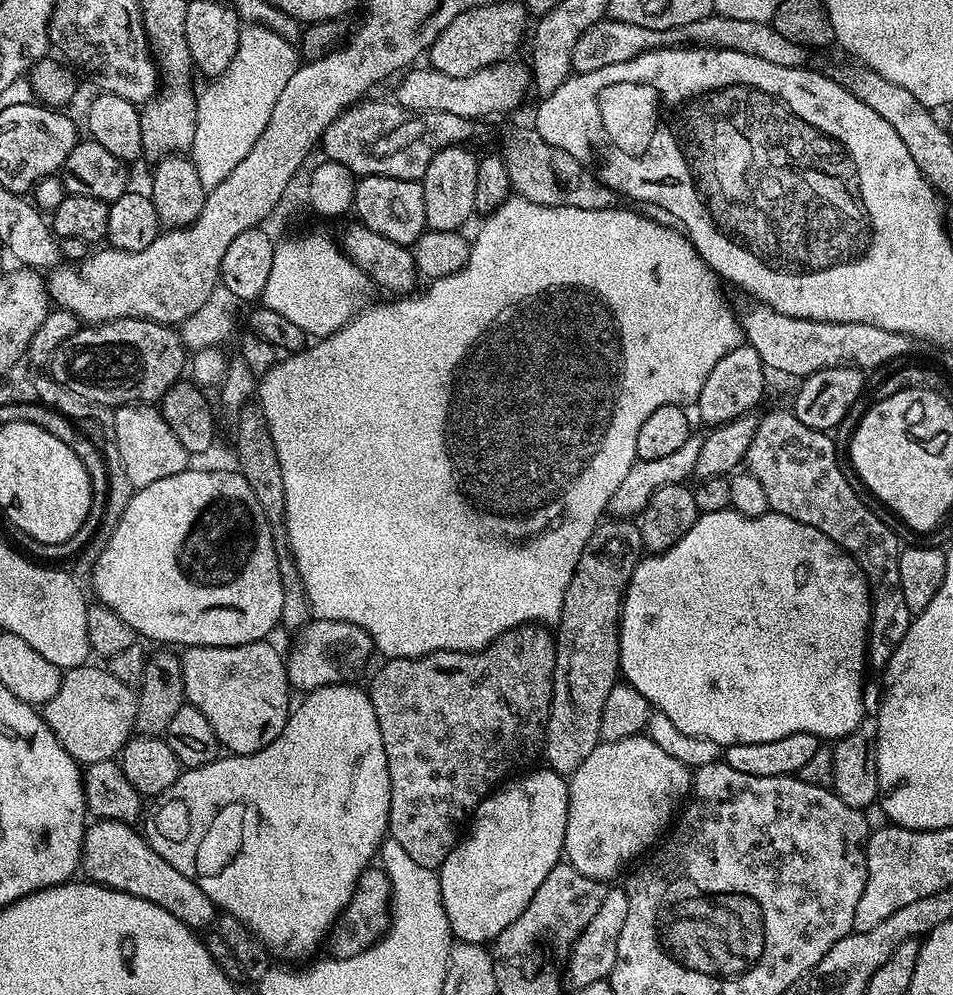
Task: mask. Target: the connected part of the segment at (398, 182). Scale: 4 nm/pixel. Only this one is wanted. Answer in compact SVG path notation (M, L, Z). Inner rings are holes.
M361 176L355 181L354 212L360 215L357 216L359 223L374 230L374 234L382 234L382 238L390 238L390 242L411 246L426 230L423 183L385 176Z

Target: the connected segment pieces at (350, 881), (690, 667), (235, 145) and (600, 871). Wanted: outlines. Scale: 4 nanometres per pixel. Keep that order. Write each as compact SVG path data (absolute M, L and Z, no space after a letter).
M345 682L342 684L331 684L330 686L322 686L315 688L313 692L307 693L303 697L304 701L300 705L293 707L288 713L288 721L282 730L282 734L278 734L278 738L274 738L274 742L270 742L270 746L266 746L262 750L258 750L254 754L246 754L245 756L234 756L231 754L221 755L219 758L212 760L206 766L198 766L197 768L189 768L181 771L180 777L174 782L174 786L170 786L170 790L166 790L161 796L152 803L142 816L142 835L148 841L149 846L155 852L160 854L162 858L166 858L166 862L170 862L170 866L174 866L174 870L179 870L182 874L186 874L186 878L190 878L190 882L194 882L202 890L202 894L206 894L206 898L210 898L221 913L238 918L244 925L252 931L257 938L268 949L273 957L281 956L284 962L300 962L303 956L308 956L316 947L325 943L326 937L332 931L333 924L340 917L346 905L356 889L356 883L360 875L364 873L365 868L369 867L377 859L380 851L380 845L384 843L388 836L388 815L390 814L390 770L386 766L386 750L382 746L382 734L378 730L378 718L374 718L374 706L369 698L367 691L362 687L355 688L355 683Z
M727 508L697 515L694 526L690 526L690 530L686 530L686 534L682 534L682 538L678 538L678 542L674 542L674 546L670 546L665 552L648 554L645 557L645 560L643 557L637 563L635 570L632 571L628 588L624 591L624 604L620 607L619 675L638 694L642 694L642 698L646 698L655 711L666 714L666 718L670 718L670 722L674 722L674 726L678 726L678 730L682 730L682 734L705 736L708 740L713 740L715 744L727 746L745 744L746 742L774 742L774 738L786 738L786 734L798 734L799 732L814 734L824 742L835 742L842 739L843 736L849 736L855 728L859 728L861 722L866 718L866 712L864 712L864 668L866 669L868 664L868 627L872 613L868 579L864 577L862 570L854 562L854 558L849 552L845 552L830 538L826 538L826 534L822 534L822 530L818 530L814 526L806 526L794 518L786 518L771 510L764 516L743 516L740 512L733 512L731 508Z
M250 24L240 29L238 50L234 50L234 62L222 75L215 77L212 84L196 98L196 125L194 126L194 142L190 149L190 159L197 168L199 181L204 189L211 190L218 186L250 154L250 146L258 142L262 130L266 130L266 122L270 122L270 110L274 110L274 102L278 102L278 94L282 94L286 82L296 73L298 67L298 48L296 44L286 42L286 38L278 38L274 30L266 30L266 26Z
M647 734L597 744L590 758L586 758L586 762L582 762L568 780L568 825L563 850L567 863L572 864L574 870L586 874L586 878L611 881L611 876L618 875L631 856L643 857L665 835L678 809L692 791L692 777L693 773L686 765L678 762L678 758L670 758L670 754L666 754L666 750L662 750L662 746Z

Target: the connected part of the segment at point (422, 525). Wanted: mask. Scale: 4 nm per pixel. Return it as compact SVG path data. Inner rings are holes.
M512 194L512 195L511 195L511 196L510 196L510 197L508 197L508 199L507 199L507 200L506 200L506 201L505 201L505 203L504 203L504 204L502 204L502 205L500 205L500 206L498 206L498 208L497 208L497 209L494 209L494 211L492 211L492 212L490 212L490 213L487 213L487 215L485 215L485 216L484 216L484 217L483 217L483 220L484 220L484 225L482 225L482 226L481 226L481 228L480 228L480 229L478 229L478 230L477 230L477 232L476 232L476 240L475 240L475 236L474 236L474 239L473 239L473 240L472 240L472 241L471 241L471 246L472 246L472 249L471 249L471 250L470 250L470 254L469 254L469 255L468 255L468 261L467 261L467 262L466 262L466 266L465 266L465 267L464 267L464 268L460 268L460 269L459 269L459 270L458 270L458 271L456 271L456 272L455 272L455 273L454 273L454 274L450 274L450 275L449 275L449 276L444 276L444 277L442 277L442 278L441 278L441 279L440 279L440 280L433 280L433 281L431 281L431 283L429 283L429 284L428 284L428 285L427 285L427 286L428 286L428 287L429 287L429 288L428 288L428 289L426 289L426 290L425 290L425 292L424 292L424 293L422 293L422 294L421 294L421 296L416 296L416 295L417 295L417 294L408 294L408 295L405 295L405 296L404 296L404 297L403 297L403 298L392 298L392 299L389 299L389 300L392 300L392 301L390 301L390 302L389 302L389 304L376 304L376 305L374 305L374 306L373 306L373 308L368 308L368 307L365 307L365 308L364 308L364 309L363 309L363 310L361 310L361 311L359 311L359 312L357 312L357 313L356 313L356 315L355 315L355 316L353 316L353 317L352 317L352 321L351 321L351 322L349 322L349 324L347 324L347 325L346 325L346 327L345 327L345 328L340 328L340 329L339 329L339 330L337 330L337 332L335 332L335 333L334 333L334 334L330 334L330 335L329 335L329 336L326 336L326 337L323 337L323 338L320 338L320 339L317 339L317 340L316 340L316 341L315 341L315 343L313 343L313 344L312 344L312 345L311 345L311 346L309 346L309 347L307 347L307 348L305 348L305 349L304 349L304 351L303 351L303 352L293 352L293 353L291 353L291 354L288 354L288 355L285 355L285 356L284 356L284 357L283 357L283 358L280 358L280 359L277 359L277 361L276 361L276 365L275 365L275 366L274 366L274 367L272 367L272 368L271 368L271 369L270 369L270 370L269 370L269 372L267 372L267 374L266 374L266 375L265 375L265 376L261 376L261 377L259 377L259 387L258 387L258 404L259 404L259 407L261 407L261 408L263 408L263 409L264 409L264 417L265 417L265 418L266 418L266 422L267 422L267 423L268 423L268 429L269 429L269 430L270 430L270 434L271 434L271 435L272 435L272 437L273 437L273 438L274 438L274 450L275 450L275 451L276 451L276 453L277 453L277 454L278 454L278 466L282 466L282 486L286 486L286 518L285 518L285 519L284 519L284 529L285 529L285 530L286 530L286 534L287 534L287 535L288 535L288 541L289 541L289 542L290 542L290 550L291 550L291 551L292 551L292 553L293 553L293 554L294 554L294 562L298 562L298 574L299 574L299 575L300 575L300 583L301 583L301 584L303 584L303 586L304 586L304 592L305 592L305 593L306 593L306 594L307 594L307 595L308 595L308 597L309 597L309 598L310 598L310 606L311 606L311 607L312 607L312 614L313 614L313 617L315 617L315 619L318 619L318 620L341 620L341 621L342 621L342 622L350 622L350 623L351 623L351 624L356 624L356 625L358 625L358 627L359 627L359 628L364 628L364 629L366 629L366 630L367 630L367 632L368 632L368 634L369 634L369 636L371 636L371 637L372 637L372 642L373 642L373 645L374 645L374 648L375 648L375 651L376 651L376 652L377 652L377 653L379 653L379 655L380 655L380 652L381 652L381 654L382 654L382 655L381 655L381 657L384 657L384 658L387 658L387 659L390 659L390 660L397 660L397 659L398 659L398 658L418 658L418 657L419 657L419 656L425 656L425 655L426 655L426 654L430 654L430 653L431 653L431 652L480 652L480 651L482 651L482 649L484 649L484 647L486 647L486 645L488 645L488 644L492 644L492 643L493 643L493 642L495 642L495 640L496 640L496 639L497 639L497 638L498 638L498 637L500 637L500 635L502 635L502 633L503 633L503 632L509 632L509 631L510 631L510 629L512 629L512 628L518 628L518 627L520 627L520 625L521 625L521 624L534 624L534 623L537 623L537 624L539 624L539 625L541 625L541 626L552 626L552 625L555 625L555 624L556 624L556 623L557 623L557 621L559 621L559 619L560 619L560 612L561 612L561 610L563 610L563 609L564 609L564 599L565 599L565 598L566 598L566 590L567 590L567 589L568 589L568 587L569 587L569 586L570 586L570 578L571 578L571 577L572 577L572 575L573 575L573 574L574 574L574 570L575 570L575 569L576 569L576 567L577 567L577 566L578 566L578 558L579 558L579 557L580 557L580 555L581 555L581 554L582 554L582 550L583 550L583 549L584 549L584 548L585 548L585 546L586 546L586 545L588 545L588 539L590 539L590 538L591 538L591 536L592 536L592 530L593 530L593 528L595 528L595 527L596 527L596 525L597 525L597 524L599 524L599 523L601 523L601 520L602 520L602 517L603 517L603 516L604 516L604 515L605 515L605 513L607 513L607 512L608 512L608 503L609 503L609 502L610 502L610 498L612 498L612 497L613 497L613 496L614 496L614 490L618 490L618 486L622 486L622 482L623 482L623 481L624 481L624 479L625 479L625 478L626 478L626 474L630 474L630 466L631 466L631 465L632 465L632 464L635 464L635 463L636 463L636 461L637 461L637 459L636 459L636 447L637 447L637 446L638 446L638 430L642 430L642 422L646 422L646 418L650 418L650 414L654 414L654 410L658 410L658 406L666 406L666 405L667 405L667 404L678 404L678 405L681 405L681 406L688 406L688 404L689 404L689 405L691 405L691 404L692 404L692 403L693 403L693 402L694 402L694 401L696 401L696 400L697 400L697 398L698 398L698 397L700 397L700 391L701 391L701 390L702 390L702 386L703 386L703 385L704 385L704 383L705 383L705 382L706 382L706 378L707 378L707 377L708 377L708 375L709 375L709 374L710 374L710 370L714 370L714 366L718 366L718 362L719 362L719 361L720 361L720 360L721 360L721 359L722 359L722 358L723 358L723 357L724 357L724 356L725 356L725 355L726 355L726 354L730 354L730 350L734 350L734 349L735 349L735 348L738 348L738 347L740 347L740 345L741 345L741 343L742 343L742 329L741 329L741 326L740 326L740 322L739 322L739 319L738 319L738 316L737 316L737 313L736 313L736 312L735 312L735 311L734 311L734 312L733 312L733 313L732 313L732 308L731 308L731 306L730 306L730 305L728 305L728 304L727 304L727 302L726 302L726 301L724 301L724 296L723 296L723 294L722 294L722 293L720 293L720 292L719 292L719 288L720 288L720 287L722 287L722 284L721 284L721 281L720 281L720 280L719 280L719 279L718 279L718 277L717 277L717 275L716 275L716 273L715 273L715 272L713 272L713 271L712 271L712 269L711 269L711 268L709 268L709 267L708 267L708 265L707 265L707 264L705 264L705 263L704 263L704 259L702 259L702 257L701 257L701 256L699 256L699 255L698 255L698 254L697 254L697 253L696 253L696 248L695 248L695 246L694 246L694 245L693 245L693 244L692 244L692 242L691 242L691 240L689 240L689 239L688 239L688 237L687 237L687 235L685 235L685 233L684 233L684 232L683 232L683 231L680 231L680 230L677 230L677 229L676 229L676 228L675 228L675 227L672 227L672 228L673 228L673 229L672 229L672 228L667 228L667 226L666 226L666 225L664 225L664 224L659 224L659 222L658 222L658 221L656 221L656 220L651 220L651 218L650 218L650 217L648 217L648 216L639 216L639 214L638 214L638 213L636 213L636 212L627 212L627 210L626 210L626 209L624 209L624 208L620 208L620 207L621 207L621 206L613 206L613 207L610 207L610 208L607 208L607 209L606 209L606 210L578 210L578 209L577 209L577 208L567 208L567 207L566 207L566 206L542 206L542 205L541 205L541 204L535 204L535 203L534 203L534 202L530 202L530 201L529 201L529 200L527 200L527 199L526 199L526 198L522 198L522 197L521 197L521 196L517 196L517 195L515 195L515 194Z

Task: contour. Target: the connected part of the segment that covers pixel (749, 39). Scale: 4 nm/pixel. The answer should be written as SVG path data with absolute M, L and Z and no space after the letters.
M713 14L698 18L698 22L686 22L686 26L674 26L666 30L650 30L650 26L634 26L630 22L618 22L605 18L594 22L578 42L574 42L572 72L583 74L602 70L602 66L614 66L614 62L630 62L638 54L653 52L659 48L683 48L699 46L701 48L725 48L750 54L754 58L763 58L765 62L774 62L774 66L798 68L805 63L806 49L801 44L790 42L774 30L771 23L746 22L746 18L726 18Z

